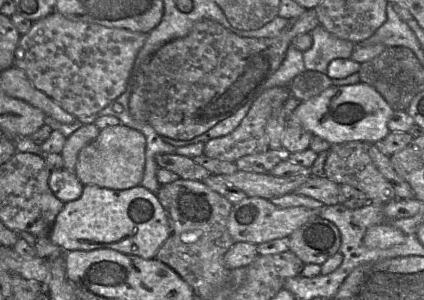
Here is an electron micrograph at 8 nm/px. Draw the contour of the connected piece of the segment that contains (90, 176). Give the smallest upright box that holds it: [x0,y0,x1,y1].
[75,124,146,190]

